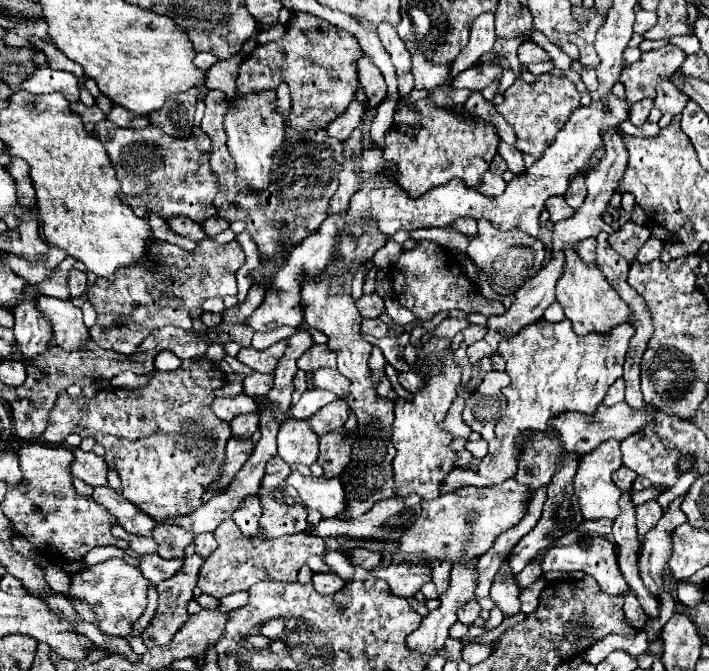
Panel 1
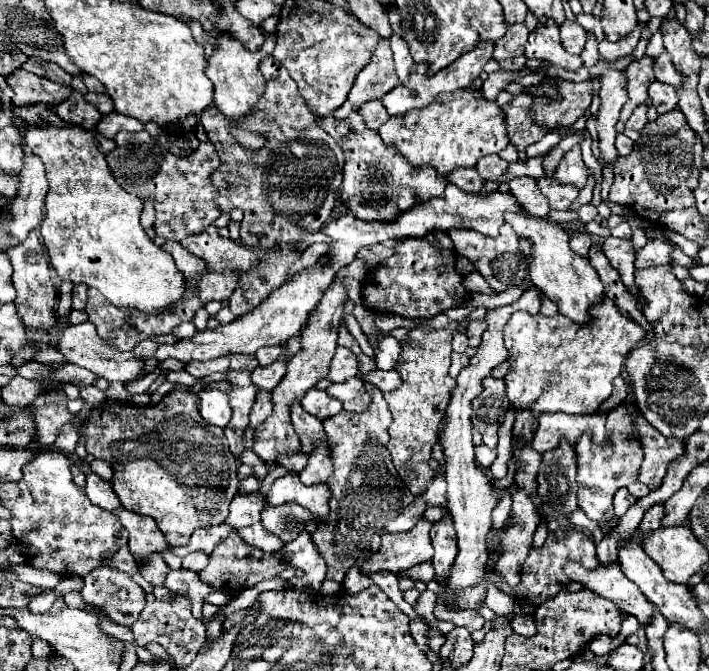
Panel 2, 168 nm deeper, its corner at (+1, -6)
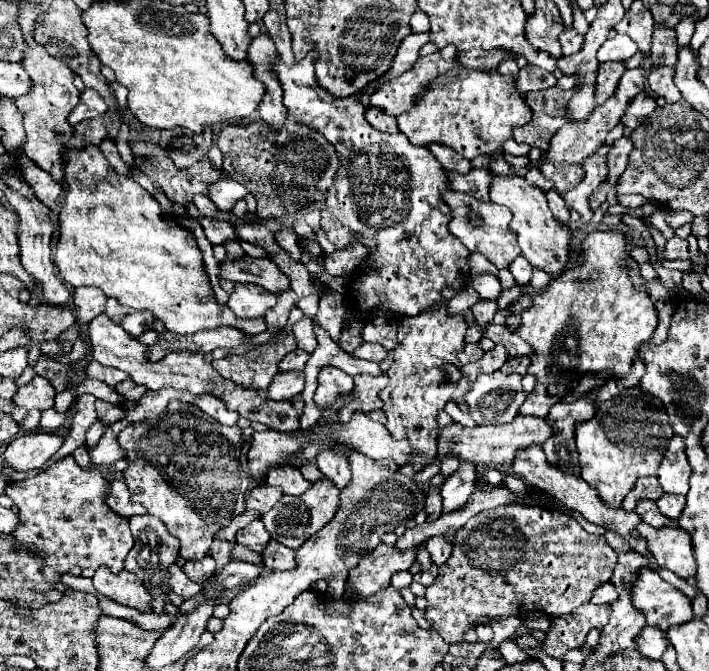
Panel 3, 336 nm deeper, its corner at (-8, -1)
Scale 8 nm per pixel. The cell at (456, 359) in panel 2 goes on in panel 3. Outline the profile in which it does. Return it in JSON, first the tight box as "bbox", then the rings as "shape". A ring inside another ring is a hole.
{"bbox":[459,345,483,365],"shape":[[[465,345],[463,351],[459,353],[459,365],[469,363],[469,361],[477,361],[483,357],[483,349],[479,345]]]}

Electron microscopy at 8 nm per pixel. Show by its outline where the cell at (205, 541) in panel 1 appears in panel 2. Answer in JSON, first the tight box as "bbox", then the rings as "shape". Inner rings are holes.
{"bbox":[182,552,208,572],"shape":[[[192,552],[192,554],[188,554],[188,556],[182,560],[182,568],[200,572],[200,570],[206,568],[206,562],[208,562],[208,556],[206,556],[204,552]]]}

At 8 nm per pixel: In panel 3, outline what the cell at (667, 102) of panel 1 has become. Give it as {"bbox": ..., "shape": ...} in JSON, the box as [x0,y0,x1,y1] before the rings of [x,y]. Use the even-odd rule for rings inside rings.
{"bbox":[647,67,681,103],"shape":[[[651,67],[651,73],[647,77],[651,91],[655,91],[667,103],[675,103],[681,99],[681,93],[673,83],[673,73],[675,73],[673,67]]]}

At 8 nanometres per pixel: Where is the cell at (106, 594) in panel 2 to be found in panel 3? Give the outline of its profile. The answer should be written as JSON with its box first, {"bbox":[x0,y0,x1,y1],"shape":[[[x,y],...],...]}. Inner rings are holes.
{"bbox":[93,567,151,613],"shape":[[[99,567],[95,571],[93,585],[99,593],[111,597],[115,603],[133,607],[139,613],[151,613],[151,593],[145,589],[143,581],[139,581],[139,577],[135,577],[127,569],[113,573],[111,569]]]}

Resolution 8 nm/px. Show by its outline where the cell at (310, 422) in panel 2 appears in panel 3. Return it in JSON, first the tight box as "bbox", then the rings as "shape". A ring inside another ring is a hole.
{"bbox":[315,449,351,489],"shape":[[[323,449],[315,457],[315,463],[321,469],[321,473],[335,479],[335,485],[341,485],[341,489],[343,489],[343,485],[349,485],[351,471],[349,471],[349,465],[347,465],[347,459],[345,459],[343,451]]]}

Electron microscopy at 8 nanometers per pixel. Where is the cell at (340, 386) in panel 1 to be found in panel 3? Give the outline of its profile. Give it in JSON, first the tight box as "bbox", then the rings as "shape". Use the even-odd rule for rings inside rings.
{"bbox":[339,375,387,421],"shape":[[[355,375],[355,389],[351,391],[351,397],[347,405],[339,411],[339,421],[349,421],[353,411],[375,411],[383,407],[383,401],[379,397],[381,389],[387,385],[387,377],[371,377],[371,375]]]}

